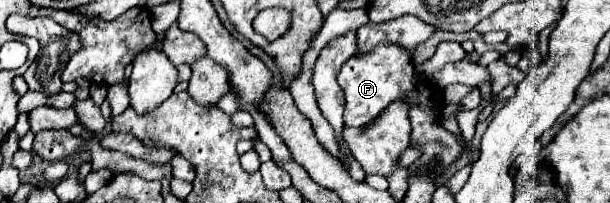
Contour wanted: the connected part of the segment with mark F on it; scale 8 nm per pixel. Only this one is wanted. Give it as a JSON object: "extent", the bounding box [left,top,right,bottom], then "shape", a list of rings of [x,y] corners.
{"extent":[337,44,463,180],"shape":[[[383,44],[381,48],[375,48],[369,52],[369,56],[351,56],[337,74],[339,86],[345,92],[345,114],[343,120],[347,126],[367,126],[381,114],[391,102],[405,100],[409,104],[409,120],[411,120],[411,144],[409,148],[419,148],[421,156],[419,160],[409,168],[409,176],[415,174],[415,166],[429,168],[431,164],[441,164],[439,170],[435,170],[435,178],[441,180],[441,176],[449,170],[449,166],[463,154],[463,144],[459,138],[451,132],[447,132],[439,124],[441,108],[443,108],[443,96],[439,96],[437,84],[433,86],[427,80],[419,80],[415,76],[413,62],[409,58],[409,52],[405,48],[393,48],[393,44]]]}

